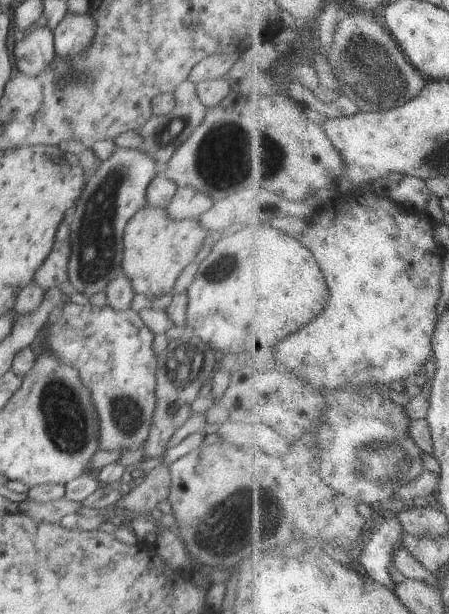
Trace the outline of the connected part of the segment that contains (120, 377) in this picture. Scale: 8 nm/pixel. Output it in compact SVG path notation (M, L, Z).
M67 302L59 314L50 323L47 331L47 349L62 362L77 370L84 387L90 389L92 403L99 421L98 448L104 451L135 450L144 447L151 428L151 419L155 412L157 386L157 355L152 350L155 334L142 321L139 312L128 308L118 311L109 305L86 304L79 306Z

